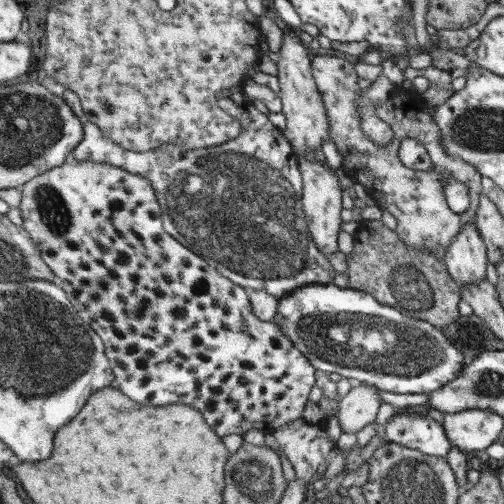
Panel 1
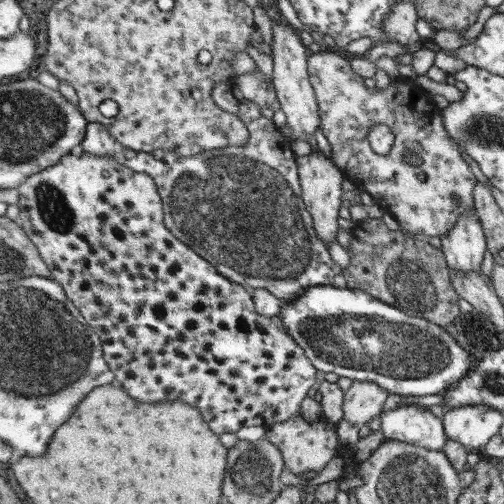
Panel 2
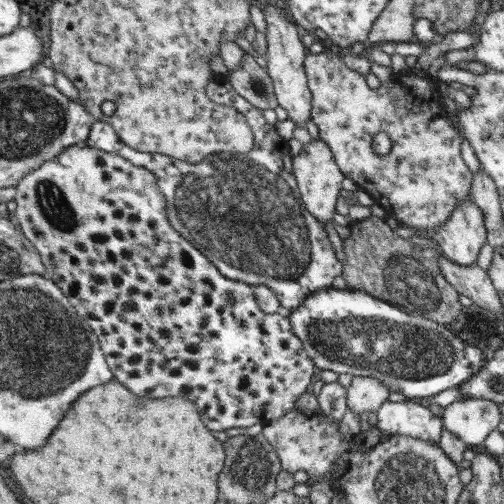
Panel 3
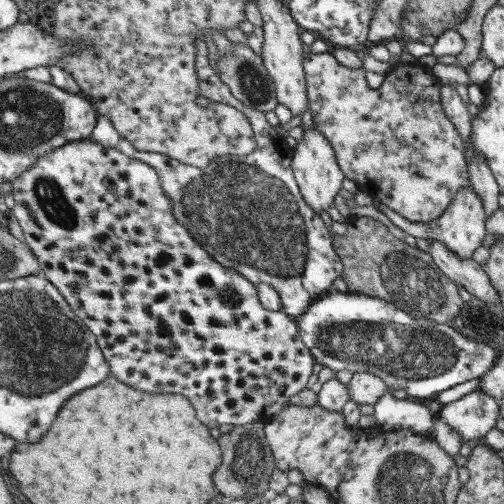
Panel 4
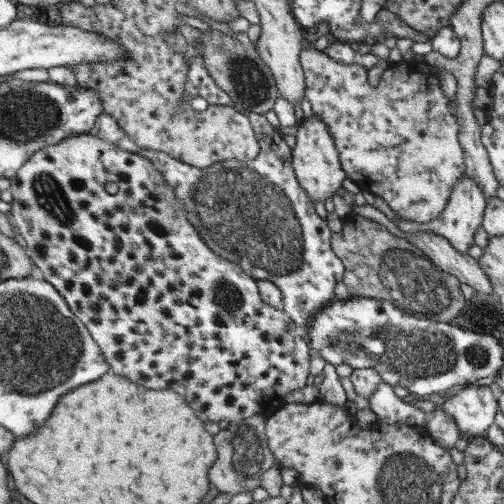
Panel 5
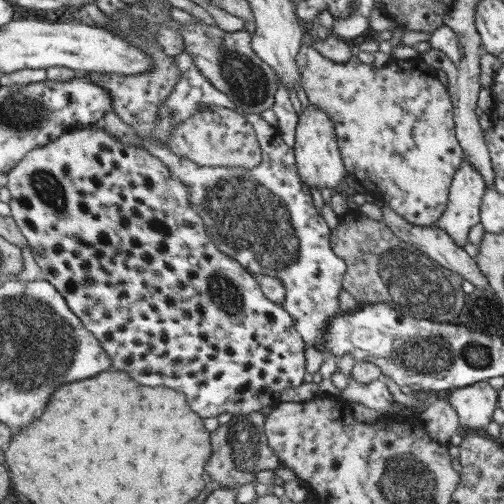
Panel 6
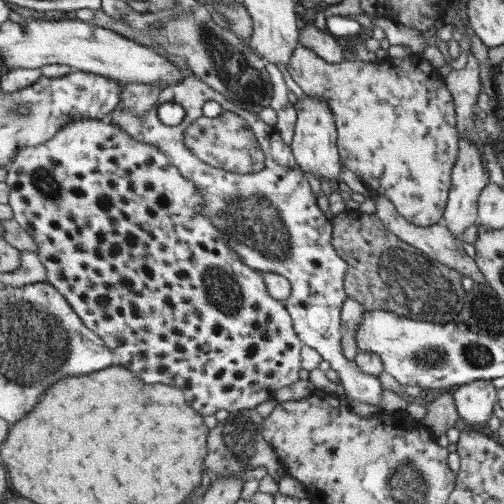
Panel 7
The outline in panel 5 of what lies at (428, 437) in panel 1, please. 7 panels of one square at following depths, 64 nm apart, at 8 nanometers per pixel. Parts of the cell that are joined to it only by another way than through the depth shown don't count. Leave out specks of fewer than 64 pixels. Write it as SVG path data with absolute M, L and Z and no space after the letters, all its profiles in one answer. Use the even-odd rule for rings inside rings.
M379 384L377 392L369 398L369 406L383 424L393 424L393 426L403 424L415 428L427 426L427 408L419 408L415 404L403 402L393 392L391 384Z

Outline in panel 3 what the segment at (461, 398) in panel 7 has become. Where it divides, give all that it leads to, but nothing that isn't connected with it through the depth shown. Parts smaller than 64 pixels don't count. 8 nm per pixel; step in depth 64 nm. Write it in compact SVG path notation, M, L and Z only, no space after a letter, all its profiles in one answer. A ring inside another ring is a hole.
M483 398L451 402L449 406L445 406L445 412L441 414L443 430L449 430L467 446L483 444L487 434L493 432L499 422L499 406Z

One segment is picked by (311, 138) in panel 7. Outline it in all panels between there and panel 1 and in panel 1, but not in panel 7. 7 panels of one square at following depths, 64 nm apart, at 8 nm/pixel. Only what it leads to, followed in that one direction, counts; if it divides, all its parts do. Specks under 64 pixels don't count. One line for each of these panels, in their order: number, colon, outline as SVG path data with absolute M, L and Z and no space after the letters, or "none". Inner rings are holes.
1: M299 158L301 162L301 174L305 178L305 196L303 196L303 204L305 204L305 214L309 218L309 230L313 232L315 244L317 248L323 250L323 254L329 258L333 252L339 250L337 238L341 232L341 210L343 210L343 184L337 178L337 172L327 168L321 162L309 162L305 158Z
2: M311 150L309 156L301 156L297 160L301 168L301 184L303 184L303 198L305 198L307 210L315 218L319 238L325 242L325 246L331 246L337 240L337 232L339 232L339 208L345 198L343 196L345 174L341 172L341 168L337 168L333 158L327 158L323 154L323 150Z
3: M313 140L313 142L305 144L305 146L303 146L303 152L301 152L297 158L293 158L293 170L295 170L297 182L299 182L299 186L301 186L301 196L303 196L305 204L307 204L309 212L315 214L315 216L319 218L319 222L323 222L323 226L325 226L329 220L331 220L331 224L335 226L335 222L333 222L333 214L335 214L337 198L343 196L343 190L341 190L343 186L341 186L341 184L343 184L343 180L345 180L345 172L341 172L341 168L337 166L337 158L335 158L333 150L329 148L329 144L323 142L323 140Z
4: M317 126L313 130L305 132L305 138L301 142L297 142L295 146L295 156L293 156L293 170L297 176L297 182L301 184L301 192L305 194L305 200L313 206L313 210L327 212L327 208L333 204L335 196L343 192L343 184L347 180L345 172L341 170L341 164L337 160L337 150L333 148L333 144L325 138L325 134L321 134L317 130Z
5: M311 116L311 118L303 120L297 128L299 128L299 132L297 132L295 162L293 162L297 178L299 178L301 186L305 186L305 190L309 192L309 196L313 200L325 202L327 198L335 196L343 188L345 178L349 178L341 164L341 150L337 148L335 140L329 132L329 126L319 116Z
6: M313 104L303 108L299 128L297 128L295 152L297 152L297 166L301 172L301 178L311 188L319 188L319 190L329 188L335 192L335 188L339 188L345 182L345 178L349 176L349 172L345 168L345 158L339 148L337 126L333 126L333 120L329 118L327 112L315 108Z

